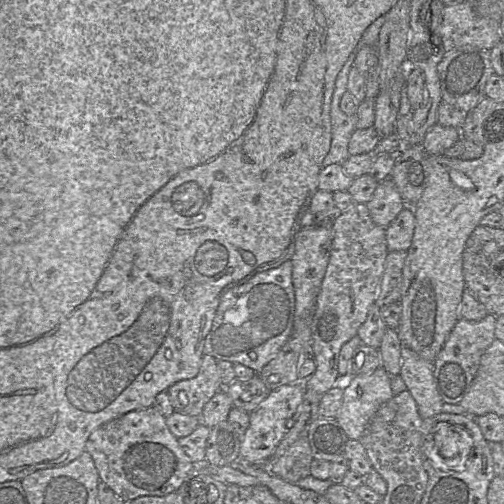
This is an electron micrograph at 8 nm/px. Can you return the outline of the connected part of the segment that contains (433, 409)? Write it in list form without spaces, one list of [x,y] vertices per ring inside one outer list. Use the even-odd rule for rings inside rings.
[[[401,347],[401,369],[399,375],[414,398],[423,419],[442,412],[443,401],[434,378],[434,362],[420,357],[410,348]]]

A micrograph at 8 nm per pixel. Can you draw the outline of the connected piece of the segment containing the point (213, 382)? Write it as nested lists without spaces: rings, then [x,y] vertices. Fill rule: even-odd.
[[[204,354],[198,374],[176,382],[167,389],[167,393],[174,411],[200,417],[205,404],[221,388],[217,360]]]

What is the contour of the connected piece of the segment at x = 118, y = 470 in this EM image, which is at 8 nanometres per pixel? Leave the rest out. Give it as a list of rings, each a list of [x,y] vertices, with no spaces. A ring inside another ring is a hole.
[[[154,407],[134,410],[101,425],[90,434],[86,442],[85,450],[94,461],[100,481],[107,484],[125,503],[141,496],[166,496],[196,475],[195,463],[170,432],[165,419]]]

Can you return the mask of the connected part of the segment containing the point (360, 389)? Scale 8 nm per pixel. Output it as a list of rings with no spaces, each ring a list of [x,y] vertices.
[[[380,366],[365,375],[353,376],[343,390],[343,401],[336,420],[348,439],[360,440],[378,409],[394,396],[391,389],[391,376]]]

